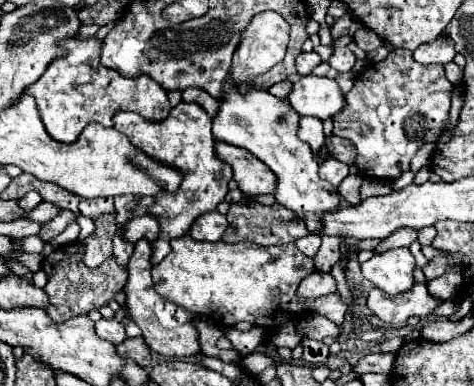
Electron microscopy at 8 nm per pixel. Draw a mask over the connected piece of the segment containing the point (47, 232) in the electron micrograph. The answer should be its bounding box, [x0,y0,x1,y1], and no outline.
[38,210,76,244]

